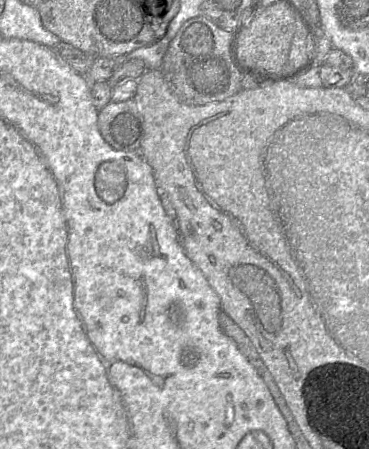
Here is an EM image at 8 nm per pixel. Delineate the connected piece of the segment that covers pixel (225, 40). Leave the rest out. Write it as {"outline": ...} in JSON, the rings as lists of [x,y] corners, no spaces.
{"outline":[[[203,15],[184,23],[163,57],[161,72],[177,99],[187,105],[225,100],[242,89],[242,74],[232,59],[233,31],[220,28]]]}

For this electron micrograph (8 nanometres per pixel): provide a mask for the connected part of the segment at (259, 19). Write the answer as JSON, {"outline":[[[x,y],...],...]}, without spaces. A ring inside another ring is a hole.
{"outline":[[[276,3],[261,9],[238,40],[238,57],[249,67],[274,76],[282,76],[295,33],[295,13],[285,3]]]}

